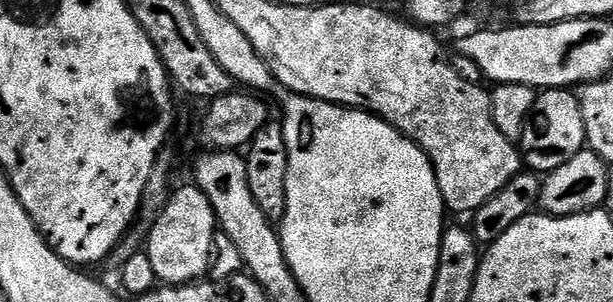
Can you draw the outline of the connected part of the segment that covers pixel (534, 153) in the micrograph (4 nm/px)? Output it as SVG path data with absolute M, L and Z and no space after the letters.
M545 89L537 96L532 114L524 125L518 148L522 161L529 170L541 175L553 173L562 163L574 159L574 155L585 152L584 120L580 110L580 98L566 89Z

